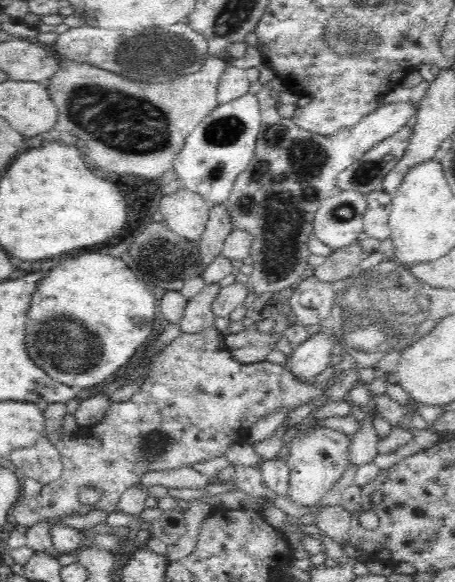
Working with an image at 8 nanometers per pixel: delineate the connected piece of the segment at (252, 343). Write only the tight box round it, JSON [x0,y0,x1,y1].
[225,306,291,364]

